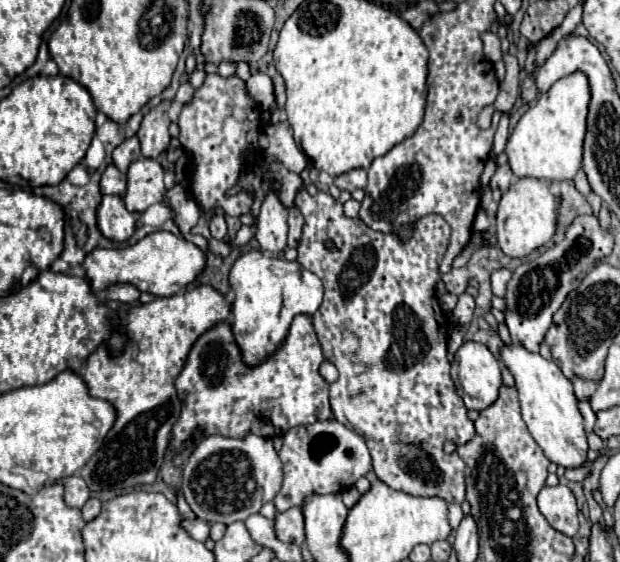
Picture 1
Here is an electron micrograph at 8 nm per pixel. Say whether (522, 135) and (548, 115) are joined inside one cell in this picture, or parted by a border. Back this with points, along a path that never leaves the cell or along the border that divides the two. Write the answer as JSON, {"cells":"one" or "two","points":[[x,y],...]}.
{"cells":"one","points":[[536,129]]}

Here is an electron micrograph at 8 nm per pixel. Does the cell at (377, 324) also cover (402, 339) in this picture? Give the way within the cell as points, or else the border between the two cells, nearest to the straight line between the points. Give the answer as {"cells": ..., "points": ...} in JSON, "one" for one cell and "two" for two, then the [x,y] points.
{"cells":"one","points":[[390,330]]}

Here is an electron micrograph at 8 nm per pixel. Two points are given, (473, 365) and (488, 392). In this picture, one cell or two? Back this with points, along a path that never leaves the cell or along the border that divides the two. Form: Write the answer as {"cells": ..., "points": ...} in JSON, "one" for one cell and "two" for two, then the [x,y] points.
{"cells":"one","points":[[482,377]]}

